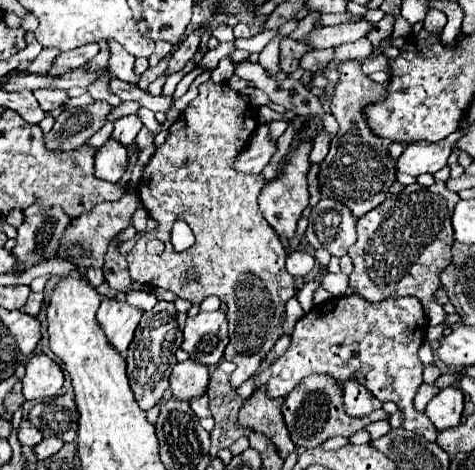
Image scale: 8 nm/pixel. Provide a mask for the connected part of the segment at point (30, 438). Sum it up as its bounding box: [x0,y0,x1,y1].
[17,425,43,447]

